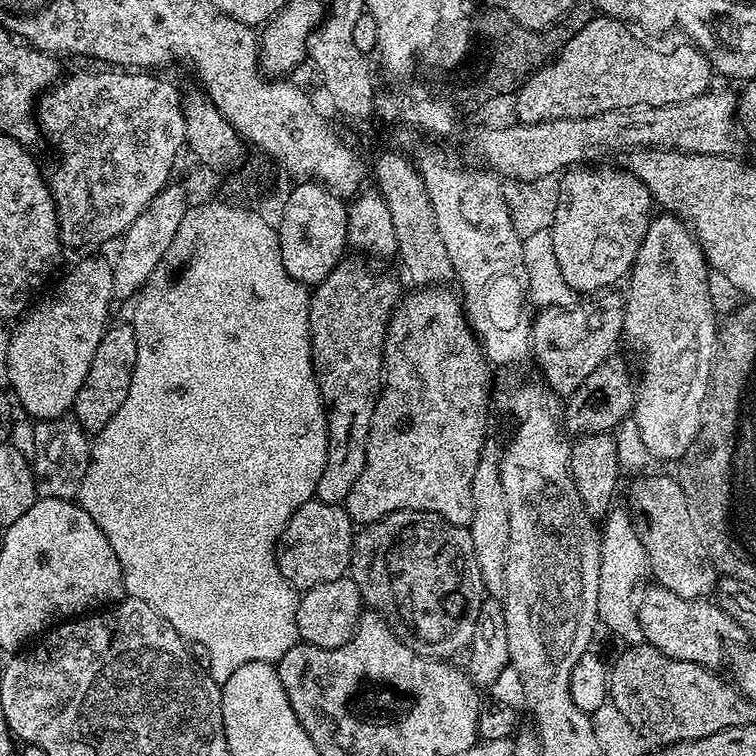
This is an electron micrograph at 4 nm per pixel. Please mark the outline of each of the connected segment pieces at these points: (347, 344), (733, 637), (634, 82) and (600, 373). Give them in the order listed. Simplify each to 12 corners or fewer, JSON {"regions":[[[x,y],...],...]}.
{"regions":[[[345,258],[308,302],[328,414],[315,499],[362,466],[400,284]],[[652,586],[639,597],[647,643],[719,669],[738,622],[708,598]],[[603,14],[515,93],[537,124],[709,91],[688,43],[647,48]],[[613,354],[567,397],[576,438],[619,429],[633,415],[634,372]]]}

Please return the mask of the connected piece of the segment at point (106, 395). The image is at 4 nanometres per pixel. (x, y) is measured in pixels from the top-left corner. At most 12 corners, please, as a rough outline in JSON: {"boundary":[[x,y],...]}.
{"boundary":[[131,322],[106,331],[74,417],[95,434],[118,414],[134,374]]}

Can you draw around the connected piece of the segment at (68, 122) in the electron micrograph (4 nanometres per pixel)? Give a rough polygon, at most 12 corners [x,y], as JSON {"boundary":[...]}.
{"boundary":[[80,72],[34,115],[61,245],[123,237],[173,179],[181,89]]}

